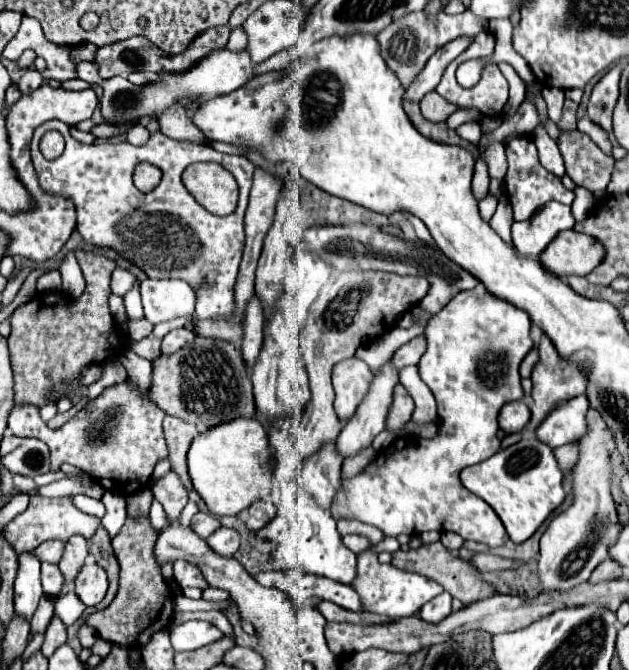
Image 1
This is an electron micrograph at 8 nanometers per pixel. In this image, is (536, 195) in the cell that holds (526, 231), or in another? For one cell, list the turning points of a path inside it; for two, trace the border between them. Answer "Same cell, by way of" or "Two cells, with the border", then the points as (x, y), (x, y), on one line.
Two cells, with the border (515, 222), (530, 219), (537, 210), (540, 210), (549, 202), (558, 202), (571, 206)

